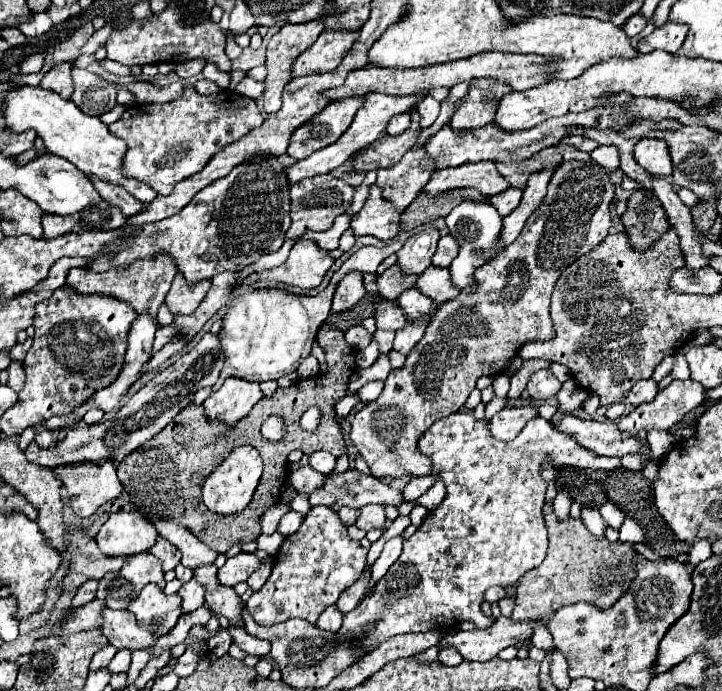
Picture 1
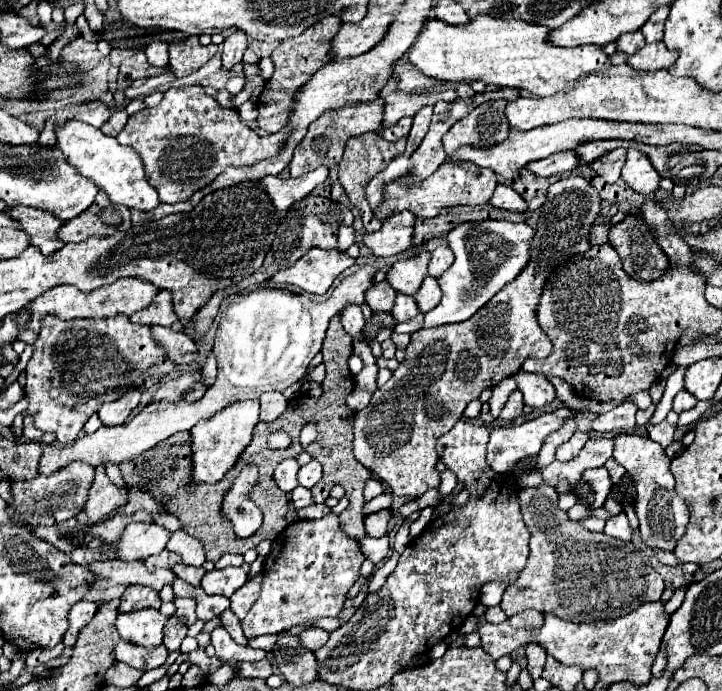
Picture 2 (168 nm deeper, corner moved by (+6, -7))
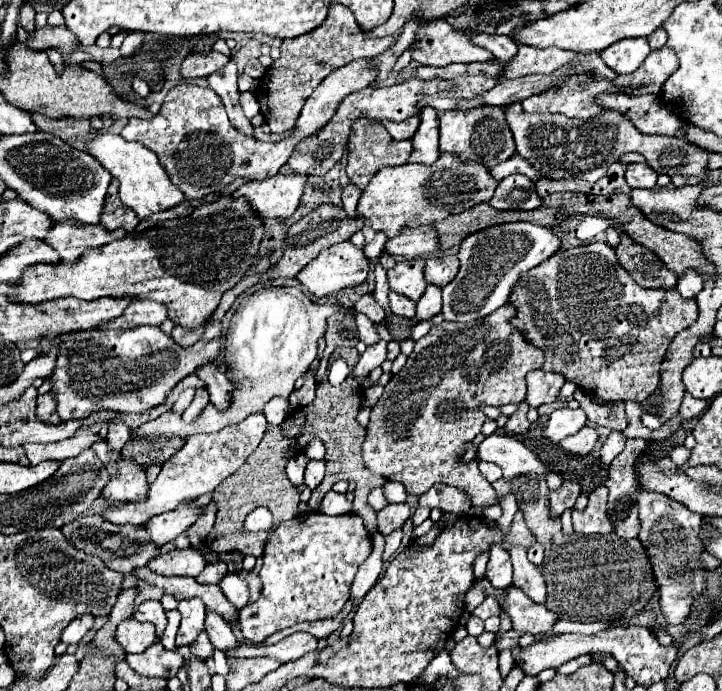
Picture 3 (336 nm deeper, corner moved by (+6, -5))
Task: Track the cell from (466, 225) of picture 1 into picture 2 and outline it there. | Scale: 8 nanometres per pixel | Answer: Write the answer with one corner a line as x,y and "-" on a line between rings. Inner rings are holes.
478,220
472,224
458,224
448,232
446,240
452,248
456,260
440,276
438,284
442,288
440,304
424,314
424,326
442,326
452,322
464,322
476,314
504,284
514,280
520,270
528,264
528,248
534,230
526,222
496,222
496,220

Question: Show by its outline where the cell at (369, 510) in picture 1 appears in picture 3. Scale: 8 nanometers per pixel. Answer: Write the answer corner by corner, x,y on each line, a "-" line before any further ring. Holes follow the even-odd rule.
388,504
384,510
378,512
380,534
390,534
396,528
402,528
410,516
412,516
410,504

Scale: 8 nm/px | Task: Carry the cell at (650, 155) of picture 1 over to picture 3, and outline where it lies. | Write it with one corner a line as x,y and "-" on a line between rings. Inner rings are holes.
628,164
626,168
626,182
630,188
654,188
656,176
658,174
646,164

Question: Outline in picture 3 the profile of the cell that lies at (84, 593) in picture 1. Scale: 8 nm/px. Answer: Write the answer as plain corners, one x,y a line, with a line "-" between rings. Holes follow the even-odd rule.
90,614
78,616
76,620
72,620
72,622
64,628
64,632
62,632
62,642
66,642
66,644
80,644
82,638
90,632
92,624
94,624
94,618
92,618

